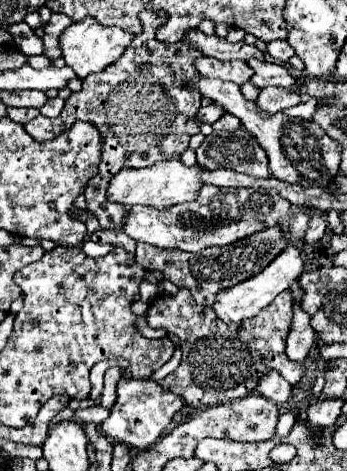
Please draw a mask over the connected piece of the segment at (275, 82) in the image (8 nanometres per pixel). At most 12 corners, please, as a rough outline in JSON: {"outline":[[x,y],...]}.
{"outline":[[250,59],[258,89],[290,88],[296,79],[278,63]]}

